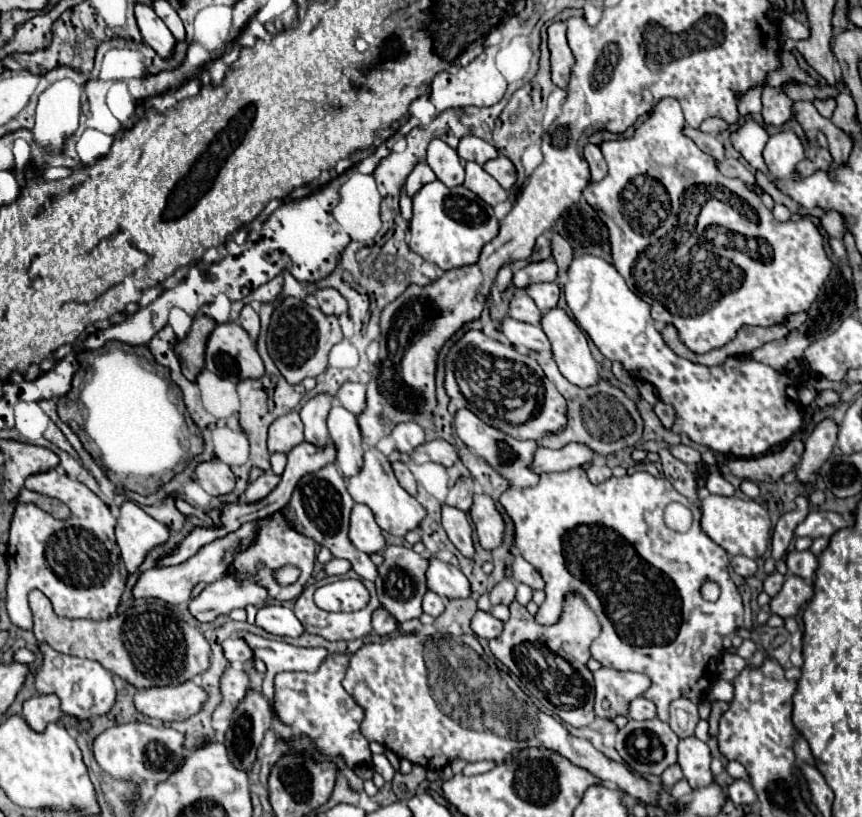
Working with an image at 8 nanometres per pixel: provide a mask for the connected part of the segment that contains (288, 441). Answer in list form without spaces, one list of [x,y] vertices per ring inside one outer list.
[[[291,411],[279,417],[269,427],[269,451],[271,453],[289,453],[303,441],[303,423],[297,411]]]

